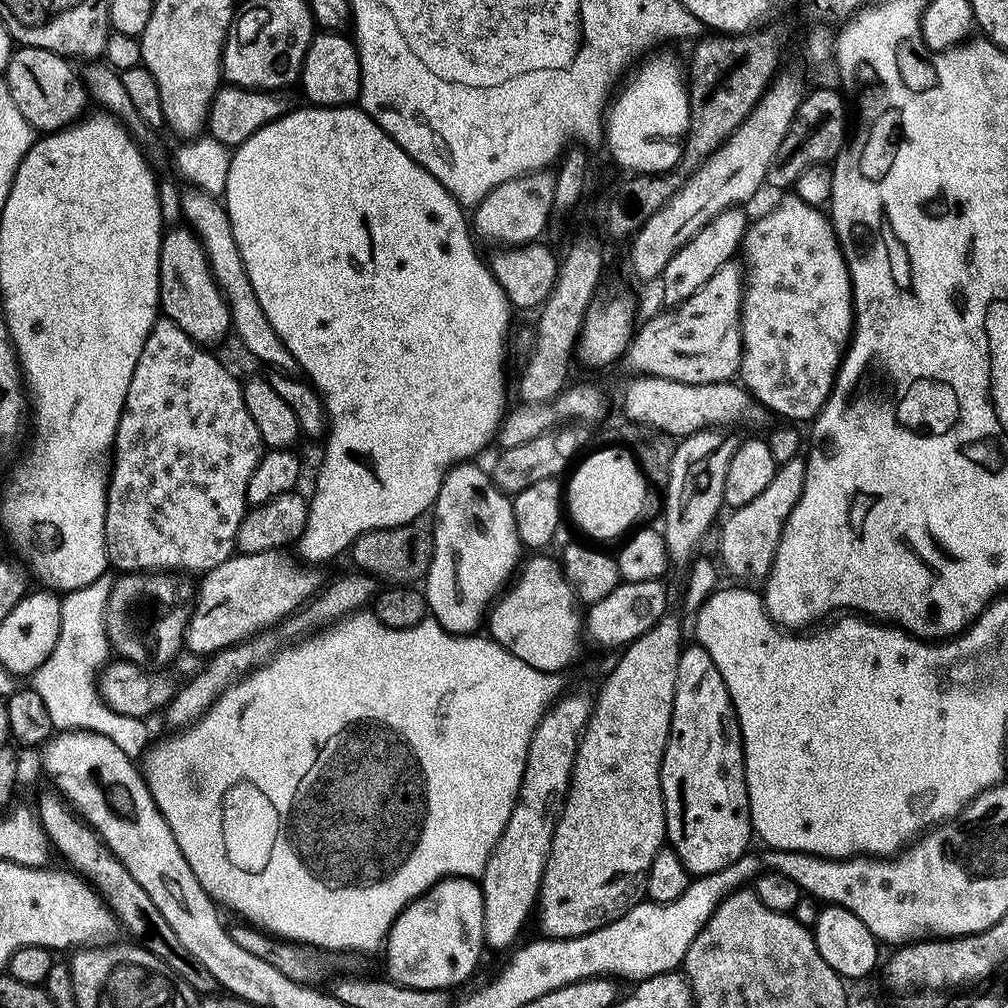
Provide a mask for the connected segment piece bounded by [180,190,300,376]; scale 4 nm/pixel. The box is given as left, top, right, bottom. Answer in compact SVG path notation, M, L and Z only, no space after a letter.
M188 190L180 196L180 208L184 211L187 227L195 232L196 237L202 242L206 258L212 267L214 278L218 282L224 299L228 302L228 309L232 315L231 331L236 332L240 344L256 360L261 360L268 370L285 372L288 376L295 376L300 372L300 364L290 354L290 350L278 338L270 318L262 310L262 306L256 297L254 286L248 277L246 266L242 262L242 254L238 250L238 242L234 238L232 223L228 217L228 209L217 197L211 196L209 192L199 190Z

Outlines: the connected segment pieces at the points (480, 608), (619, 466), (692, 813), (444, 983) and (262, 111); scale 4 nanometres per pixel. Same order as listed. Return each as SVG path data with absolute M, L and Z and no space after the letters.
M461 462L453 464L448 469L448 473L444 475L442 486L436 495L436 503L434 505L434 513L436 512L436 525L431 525L430 535L432 537L432 561L428 564L428 570L422 577L422 591L424 593L424 601L428 604L428 611L431 619L437 620L448 632L457 634L472 634L477 631L476 628L485 623L488 610L492 607L497 596L508 587L510 581L515 577L521 563L522 545L518 538L518 530L514 522L514 510L512 509L512 500L505 493L497 488L496 483L492 480L491 475L487 471L484 472L476 465L476 462Z
M616 447L620 448L600 448L588 457L585 455L571 469L567 477L568 484L566 480L567 515L569 512L573 522L586 535L593 536L588 537L593 541L612 540L620 535L623 537L637 523L635 520L639 518L644 508L644 499L650 491L635 455L627 447Z
M698 643L681 647L678 658L678 678L674 686L674 706L670 718L670 734L662 758L660 785L664 795L666 814L666 840L682 860L682 866L693 877L714 874L730 866L749 851L748 843L754 840L750 798L744 773L744 739L740 723L732 705L726 682L714 666L714 658Z
M446 876L444 879L438 881L434 887L429 888L427 892L423 892L417 900L411 900L398 914L398 918L392 924L391 930L388 931L387 941L382 948L383 952L384 960L388 963L387 975L395 980L396 983L407 988L417 988L418 990L434 990L435 988L452 990L455 984L460 984L463 980L470 979L472 971L480 964L480 955L486 952L486 945L484 943L484 895L482 894L479 883L475 879L466 876Z
M225 83L216 91L212 105L208 111L207 135L213 136L230 150L240 147L242 142L249 140L262 126L282 118L286 114L296 112L305 107L303 92L295 87L286 88L239 88L237 84Z

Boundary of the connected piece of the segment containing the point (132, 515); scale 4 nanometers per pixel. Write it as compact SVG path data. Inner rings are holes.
M161 315L154 322L146 342L142 346L142 354L138 354L138 362L134 366L134 374L130 378L130 386L126 394L124 409L118 422L116 443L114 445L114 463L110 468L108 481L108 505L104 515L104 545L108 551L108 562L113 569L125 572L150 572L153 574L203 574L214 570L214 566L222 566L237 551L236 535L246 509L249 507L246 498L246 486L250 482L250 474L258 466L262 455L262 441L258 434L258 426L254 426L254 418L250 418L250 410L246 410L244 389L241 381L235 380L228 373L228 368L216 356L211 356L207 347L193 342L168 316Z

